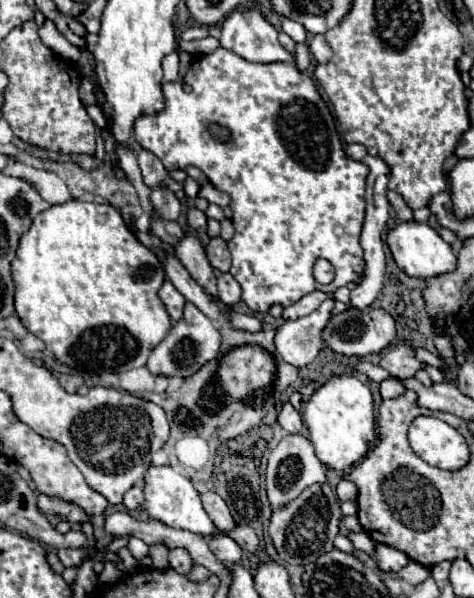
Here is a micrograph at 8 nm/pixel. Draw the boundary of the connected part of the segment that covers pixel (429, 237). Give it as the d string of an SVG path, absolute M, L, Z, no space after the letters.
M415 219L397 223L387 233L387 245L389 245L389 249L395 257L395 263L411 277L431 279L431 277L441 275L441 273L451 273L457 265L457 257L455 257L451 245L445 243L441 239L441 235L429 223L421 223L421 221L415 221Z

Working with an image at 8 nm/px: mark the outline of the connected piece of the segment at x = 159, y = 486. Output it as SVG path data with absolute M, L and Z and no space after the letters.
M153 465L149 467L145 475L145 509L151 519L161 521L175 529L187 529L203 537L211 537L217 531L215 523L205 513L201 497L193 487L193 483L181 473L177 473L173 467L153 467Z

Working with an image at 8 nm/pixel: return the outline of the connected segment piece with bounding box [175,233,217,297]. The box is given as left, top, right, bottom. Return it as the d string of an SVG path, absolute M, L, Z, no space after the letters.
M185 233L183 239L179 239L179 243L175 245L175 255L177 259L183 263L183 267L191 273L191 277L213 297L217 297L217 287L215 287L215 275L213 275L213 267L205 255L205 247L201 245L201 241L191 235Z

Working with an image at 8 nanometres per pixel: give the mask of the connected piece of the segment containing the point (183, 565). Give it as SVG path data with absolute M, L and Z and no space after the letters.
M171 549L169 553L169 563L173 569L177 569L177 573L189 573L191 567L193 567L193 561L191 561L191 555L187 549Z

